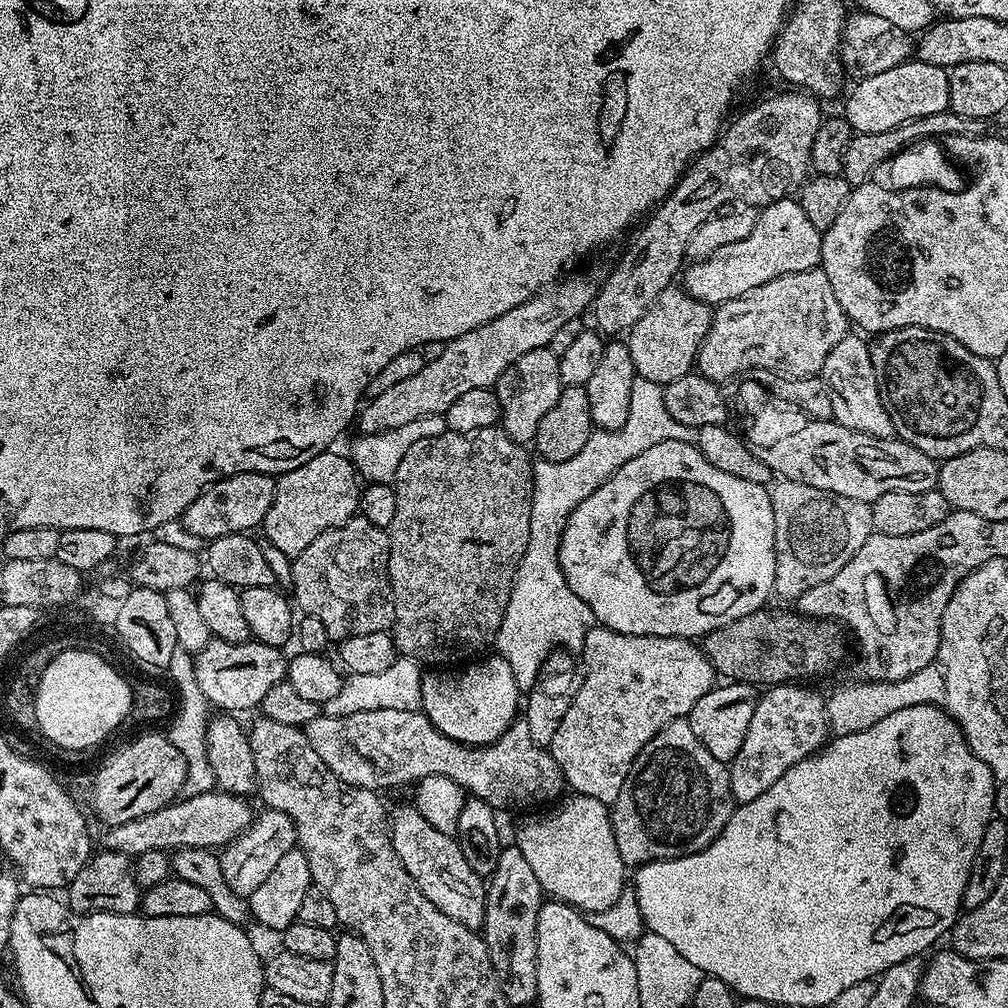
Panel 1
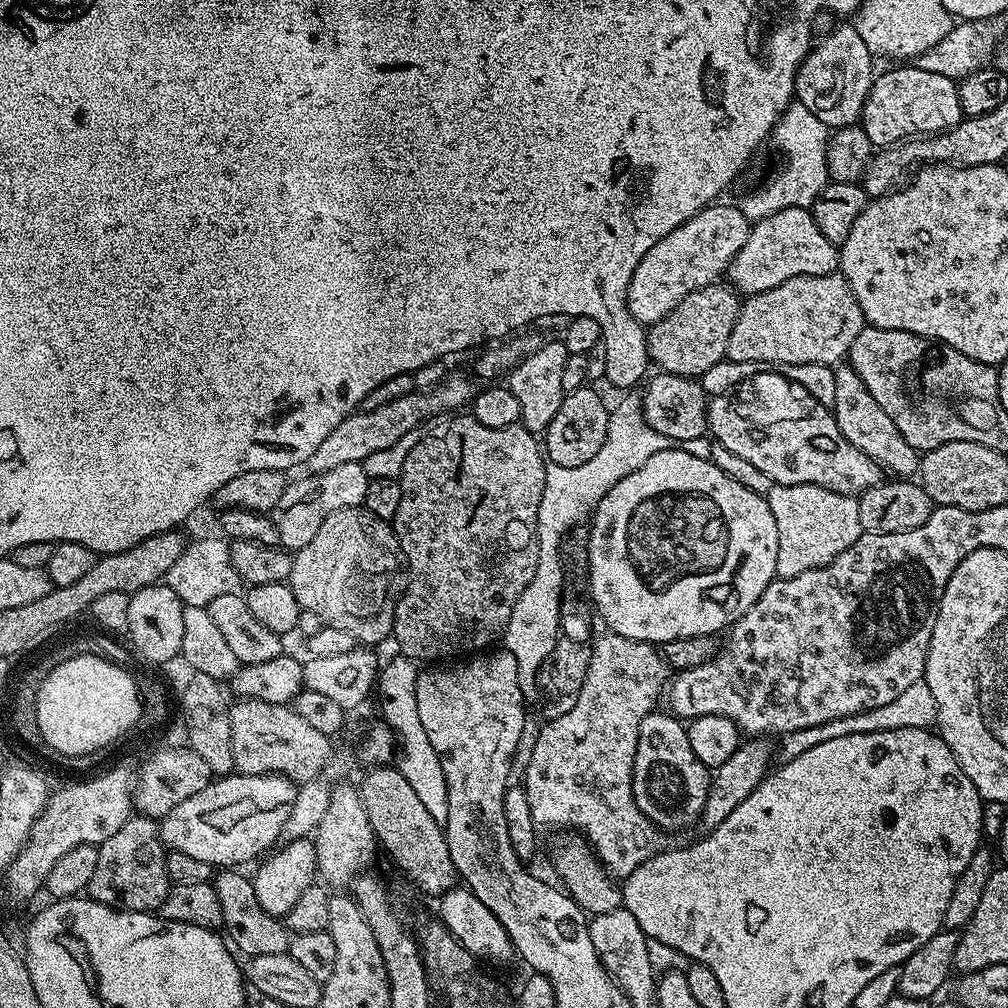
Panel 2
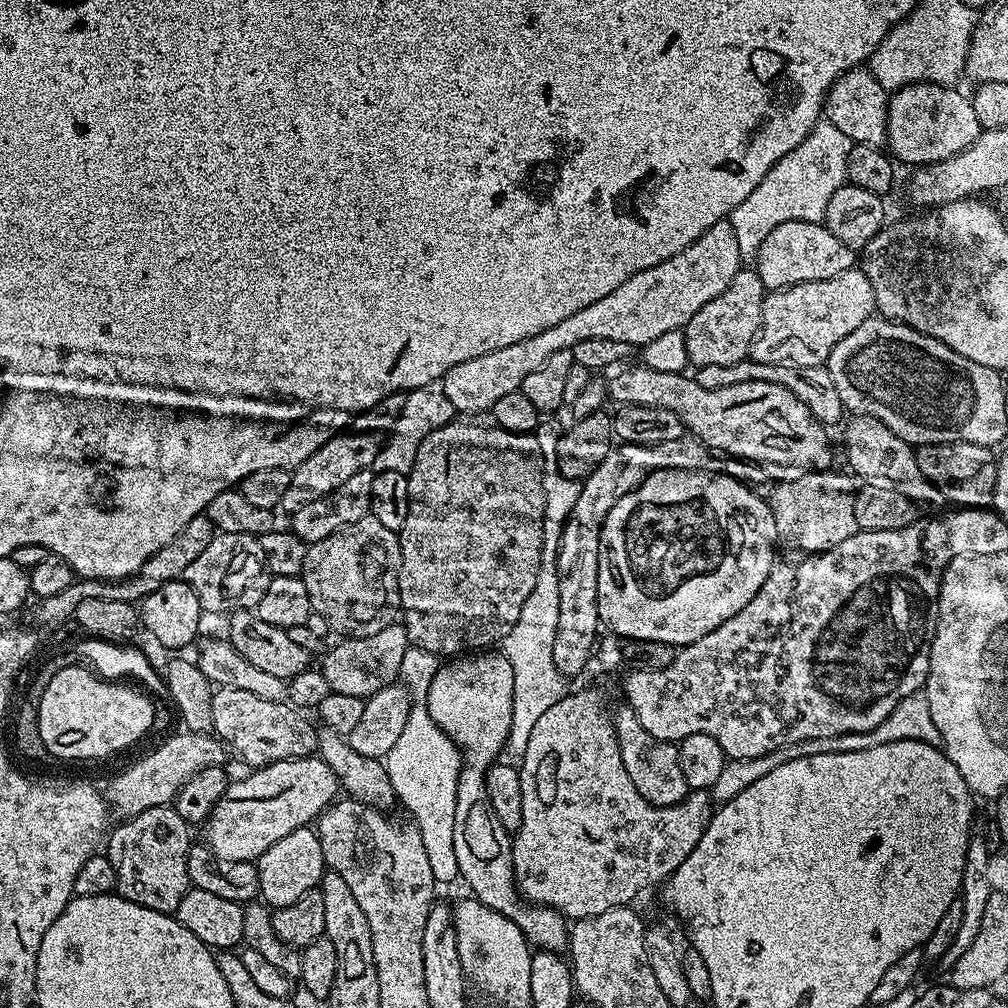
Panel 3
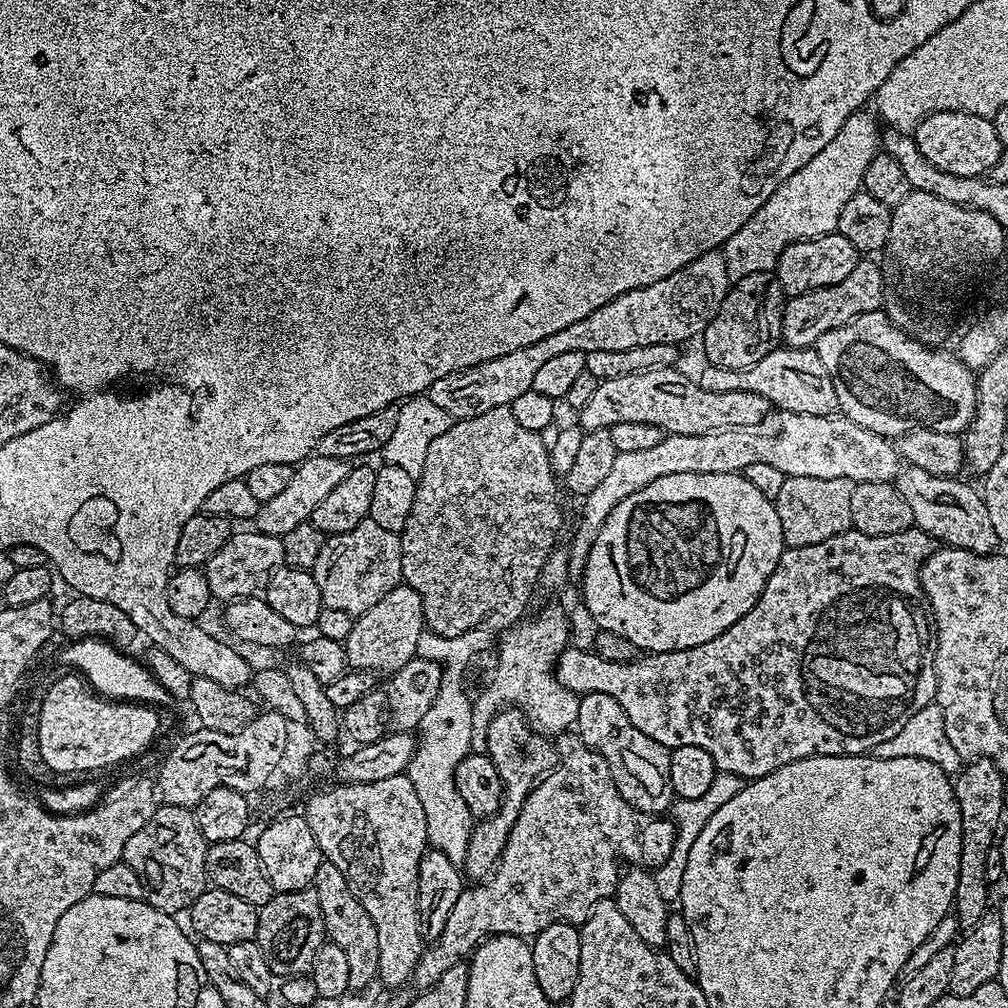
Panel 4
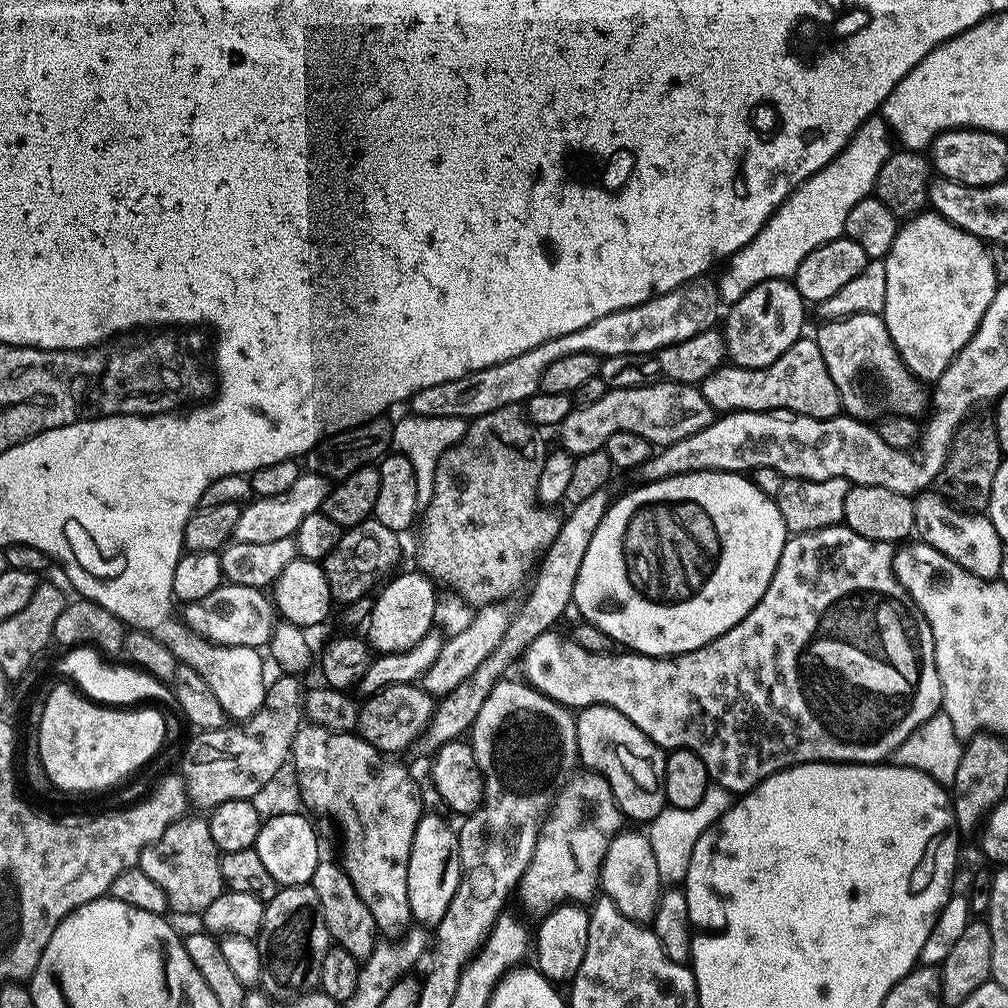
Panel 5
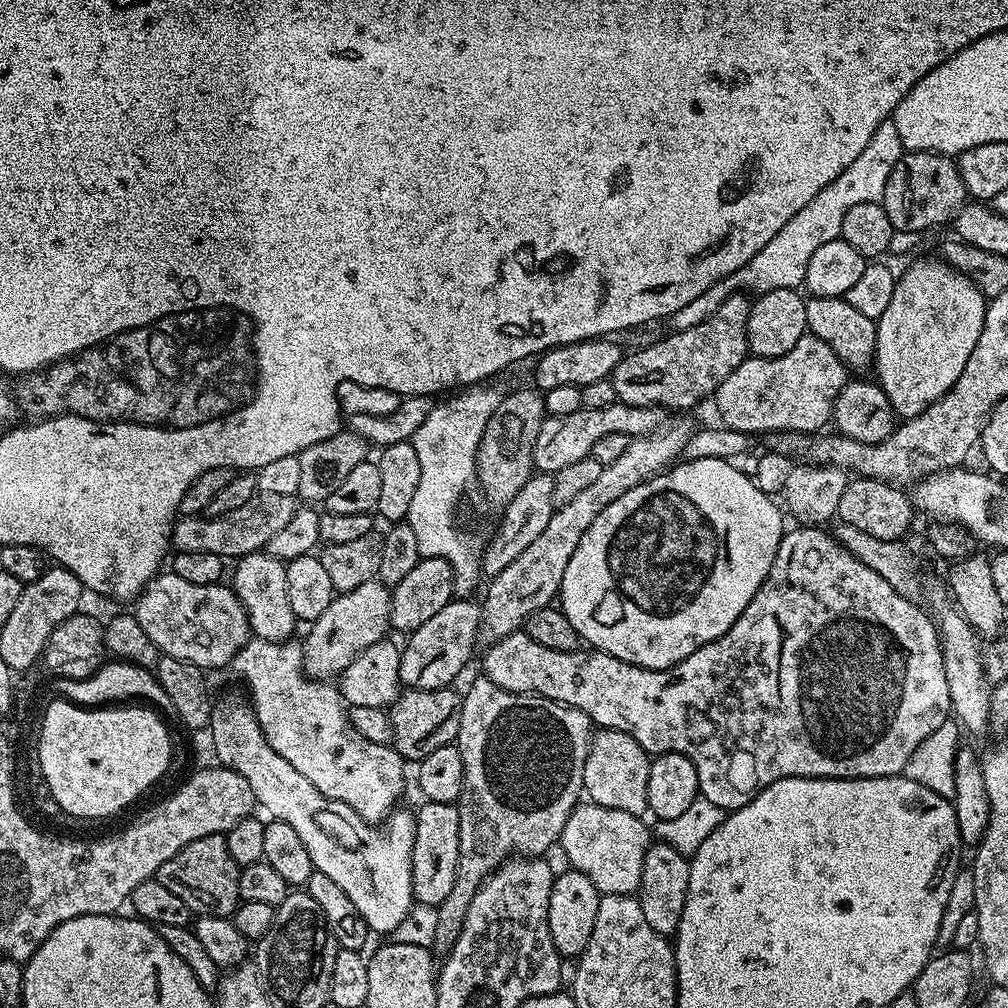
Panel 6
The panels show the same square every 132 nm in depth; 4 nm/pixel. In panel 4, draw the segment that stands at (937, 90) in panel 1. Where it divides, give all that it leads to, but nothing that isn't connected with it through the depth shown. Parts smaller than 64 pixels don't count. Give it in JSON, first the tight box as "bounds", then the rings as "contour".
{"bounds":[914,112,1002,177],"contour":[[[935,112],[916,125],[914,135],[918,150],[925,156],[926,162],[955,176],[983,177],[991,173],[1002,151],[998,134],[994,134],[994,126],[987,116],[965,112]]]}

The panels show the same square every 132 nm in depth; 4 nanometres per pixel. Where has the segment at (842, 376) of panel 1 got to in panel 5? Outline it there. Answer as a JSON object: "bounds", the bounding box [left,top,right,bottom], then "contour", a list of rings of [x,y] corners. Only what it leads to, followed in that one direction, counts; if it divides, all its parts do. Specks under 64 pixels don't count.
{"bounds":[915,490,1006,580],"contour":[[[925,490],[915,497],[915,535],[923,543],[934,546],[946,558],[982,580],[994,580],[1000,575],[1002,558],[1006,555],[1005,541],[984,514],[963,514],[952,507],[936,490]]]}

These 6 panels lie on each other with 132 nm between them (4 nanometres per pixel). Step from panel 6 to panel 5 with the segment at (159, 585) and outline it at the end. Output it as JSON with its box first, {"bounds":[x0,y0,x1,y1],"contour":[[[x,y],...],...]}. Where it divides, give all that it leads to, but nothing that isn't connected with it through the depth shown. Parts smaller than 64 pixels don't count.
{"bounds":[183,582,274,649],"contour":[[[225,582],[218,590],[214,590],[214,594],[206,594],[206,598],[195,600],[192,604],[184,604],[183,623],[188,632],[213,645],[263,649],[272,637],[274,627],[274,604],[264,595],[259,588]]]}

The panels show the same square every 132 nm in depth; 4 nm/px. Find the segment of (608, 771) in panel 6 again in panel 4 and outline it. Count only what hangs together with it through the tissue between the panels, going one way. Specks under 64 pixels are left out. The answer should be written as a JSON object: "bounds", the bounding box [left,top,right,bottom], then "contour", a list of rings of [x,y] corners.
{"bounds":[574,692,674,814],"contour":[[[586,692],[580,696],[574,732],[587,748],[593,748],[598,754],[602,754],[602,758],[606,758],[606,766],[610,766],[610,774],[618,794],[622,794],[622,798],[626,798],[626,802],[630,802],[632,808],[637,812],[653,814],[664,814],[669,811],[674,800],[670,786],[670,750],[654,742],[650,734],[642,734],[642,730],[638,730],[638,726],[634,726],[630,718],[626,718],[626,710],[622,710],[622,706],[618,706],[618,702],[610,698],[610,694]]]}

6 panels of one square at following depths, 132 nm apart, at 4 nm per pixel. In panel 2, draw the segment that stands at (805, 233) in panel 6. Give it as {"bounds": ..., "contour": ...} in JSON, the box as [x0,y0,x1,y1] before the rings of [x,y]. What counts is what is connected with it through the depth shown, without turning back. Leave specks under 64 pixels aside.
{"bounds":[738,102,830,222],"contour":[[[799,102],[789,104],[784,115],[774,129],[774,140],[780,143],[784,151],[784,165],[772,176],[772,181],[761,192],[752,192],[738,200],[742,214],[750,222],[765,220],[768,216],[778,214],[778,210],[787,208],[811,209],[814,198],[829,184],[828,171],[826,170],[826,146],[830,129],[806,106]]]}

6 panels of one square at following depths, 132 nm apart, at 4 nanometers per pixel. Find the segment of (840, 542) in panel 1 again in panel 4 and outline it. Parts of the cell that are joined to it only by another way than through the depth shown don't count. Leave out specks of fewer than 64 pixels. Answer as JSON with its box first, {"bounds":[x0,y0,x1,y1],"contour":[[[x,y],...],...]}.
{"bounds":[774,476,853,548],"contour":[[[786,476],[782,482],[782,490],[778,490],[774,501],[778,510],[778,522],[782,522],[782,538],[785,545],[789,548],[814,546],[818,542],[826,542],[826,538],[834,538],[834,534],[849,531],[852,528],[852,486],[853,481],[846,478]]]}

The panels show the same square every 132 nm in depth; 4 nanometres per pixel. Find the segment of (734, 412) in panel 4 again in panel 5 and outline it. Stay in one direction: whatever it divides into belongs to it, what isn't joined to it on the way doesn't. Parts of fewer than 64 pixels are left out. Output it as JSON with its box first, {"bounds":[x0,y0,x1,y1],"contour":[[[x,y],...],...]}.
{"bounds":[559,379,713,458],"contour":[[[659,379],[637,388],[610,388],[591,406],[573,407],[572,412],[566,414],[560,423],[559,447],[569,452],[573,458],[598,452],[603,449],[606,438],[610,438],[610,434],[618,434],[618,430],[642,434],[642,438],[649,440],[653,446],[663,446],[678,442],[690,434],[698,434],[698,430],[710,426],[713,419],[710,402],[706,402],[699,387]]]}

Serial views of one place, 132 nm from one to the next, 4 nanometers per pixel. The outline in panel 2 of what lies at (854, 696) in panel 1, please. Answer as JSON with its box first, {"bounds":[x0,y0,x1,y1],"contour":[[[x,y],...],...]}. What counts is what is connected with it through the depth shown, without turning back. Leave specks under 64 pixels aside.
{"bounds":[778,680,936,761],"contour":[[[923,680],[914,682],[903,694],[898,694],[894,702],[886,702],[886,706],[878,706],[869,712],[859,712],[846,718],[838,718],[826,722],[822,726],[806,726],[806,730],[794,730],[783,737],[778,744],[778,756],[781,761],[798,758],[806,750],[811,750],[822,742],[830,742],[830,738],[846,738],[846,734],[870,734],[878,730],[894,728],[926,728],[931,729],[936,724],[936,703],[934,694],[930,694],[930,686]]]}

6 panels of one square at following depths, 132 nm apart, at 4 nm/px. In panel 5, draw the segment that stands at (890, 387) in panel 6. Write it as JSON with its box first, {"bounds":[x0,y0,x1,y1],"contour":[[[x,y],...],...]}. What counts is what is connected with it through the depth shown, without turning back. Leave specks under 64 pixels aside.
{"bounds":[882,210,998,382],"contour":[[[925,210],[905,219],[897,227],[894,242],[883,261],[886,266],[886,306],[882,315],[892,345],[896,347],[901,363],[917,381],[934,382],[964,349],[966,342],[972,340],[990,302],[994,302],[998,281],[989,245],[954,226],[937,212]]]}

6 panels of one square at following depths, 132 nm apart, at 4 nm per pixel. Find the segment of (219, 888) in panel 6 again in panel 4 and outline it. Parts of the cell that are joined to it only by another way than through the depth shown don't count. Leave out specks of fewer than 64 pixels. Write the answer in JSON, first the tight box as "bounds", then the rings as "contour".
{"bounds":[122,803,210,916],"contour":[[[161,803],[150,822],[146,822],[146,826],[138,830],[138,834],[133,834],[130,842],[126,842],[122,859],[133,868],[134,874],[138,874],[138,878],[144,883],[144,894],[148,904],[162,910],[167,916],[176,916],[187,913],[192,903],[210,886],[206,870],[208,846],[208,841],[200,832],[193,809]]]}

